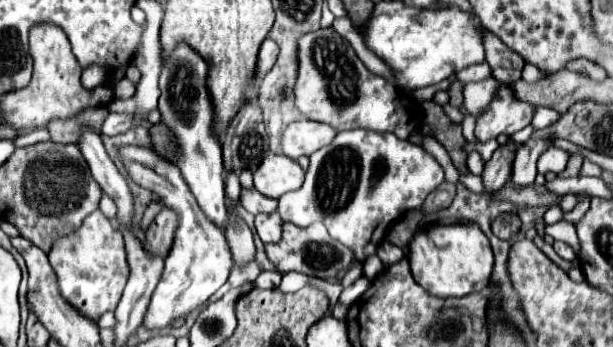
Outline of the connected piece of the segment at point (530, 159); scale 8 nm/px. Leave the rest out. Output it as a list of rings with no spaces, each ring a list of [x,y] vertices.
[[[530,138],[518,148],[516,160],[514,160],[514,172],[512,172],[512,184],[516,186],[528,186],[534,184],[536,178],[536,162],[540,154],[544,154],[552,146],[554,138],[544,138],[544,140],[534,140]]]

